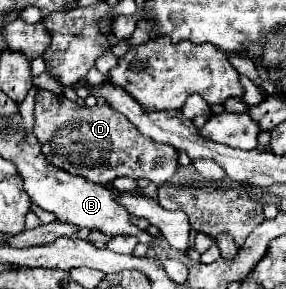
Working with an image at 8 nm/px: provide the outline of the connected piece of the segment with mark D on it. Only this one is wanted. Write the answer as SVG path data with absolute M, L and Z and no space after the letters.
M38 90L36 94L34 134L40 142L42 154L50 158L50 164L68 170L70 174L86 176L86 180L96 184L108 184L116 176L130 176L148 178L160 186L174 176L178 166L178 152L172 146L158 144L152 138L138 134L134 124L108 104L88 108L48 90Z

